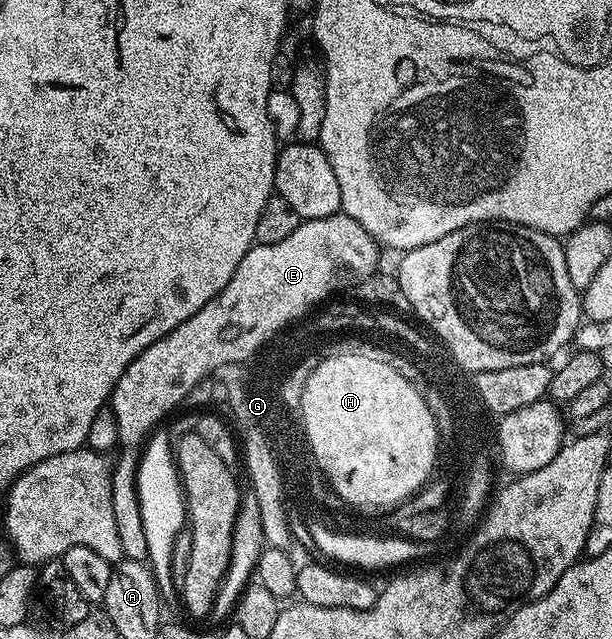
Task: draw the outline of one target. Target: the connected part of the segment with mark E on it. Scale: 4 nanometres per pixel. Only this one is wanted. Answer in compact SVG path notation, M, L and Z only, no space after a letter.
M338 212L327 216L326 218L306 218L298 221L295 232L291 232L291 236L279 240L279 244L255 244L243 256L243 260L239 260L239 268L235 268L235 276L231 276L231 280L227 280L227 284L216 296L207 304L203 304L203 308L199 308L199 312L195 312L195 316L191 316L187 320L183 320L183 324L179 324L179 328L175 328L171 332L167 332L167 336L163 336L159 340L155 340L155 344L151 344L141 353L138 358L131 360L131 364L123 372L123 376L119 376L119 380L113 389L111 399L111 413L115 418L115 424L119 428L119 446L121 455L118 456L116 465L113 466L113 487L111 488L111 504L115 512L115 532L119 534L119 544L123 544L123 555L130 562L145 562L148 556L147 539L143 536L143 521L140 516L139 496L137 495L137 464L142 454L143 439L158 425L156 423L160 418L165 418L173 409L180 407L184 398L191 392L194 383L200 383L203 376L201 374L210 374L216 371L217 366L228 362L229 356L239 356L240 353L246 353L247 348L260 343L261 338L266 337L270 332L276 329L281 322L289 322L289 318L293 318L293 314L301 314L301 310L305 310L305 306L309 306L309 302L317 302L317 298L329 294L329 290L345 286L345 282L350 282L352 286L359 282L369 279L378 273L377 268L377 250L379 251L379 243L374 240L371 235L365 231L363 224L359 224L355 220L351 220L351 216L347 216L344 212Z

